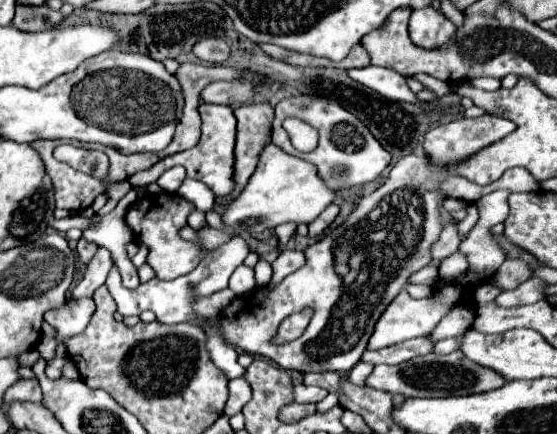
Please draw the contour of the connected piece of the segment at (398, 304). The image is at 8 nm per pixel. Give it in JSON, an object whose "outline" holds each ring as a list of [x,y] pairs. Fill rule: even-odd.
{"outline":[[[442,282],[434,284],[434,294],[430,298],[414,299],[406,290],[402,290],[378,318],[374,332],[368,340],[368,350],[380,350],[380,348],[410,340],[410,338],[426,336],[440,322],[440,318],[444,318],[458,302],[460,302],[458,292],[450,284],[442,284]],[[438,286],[440,286],[440,290],[438,290]]]}

